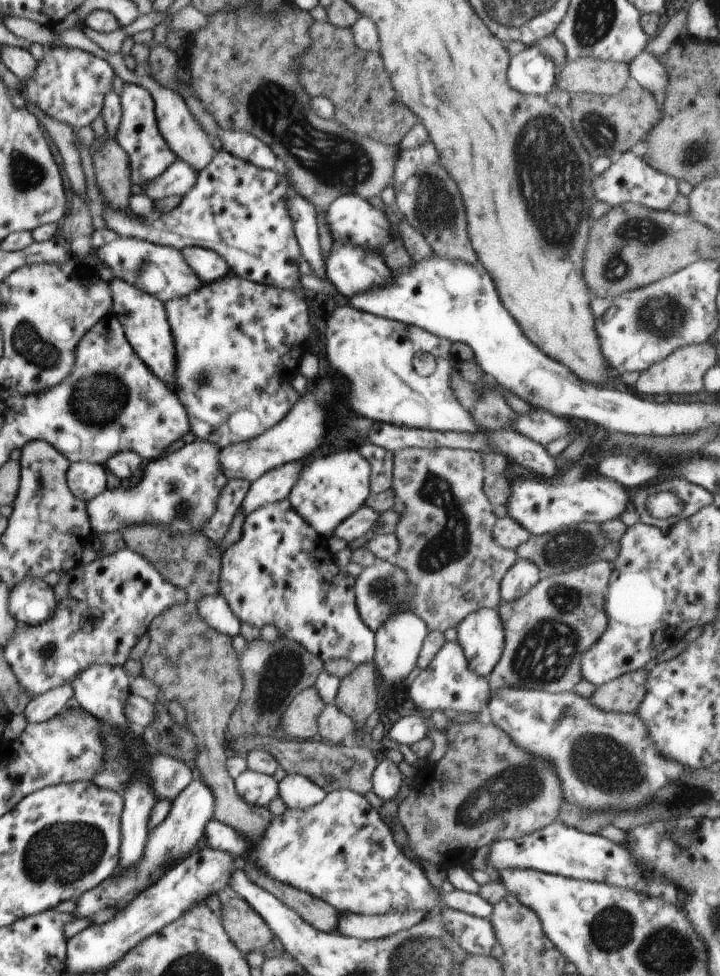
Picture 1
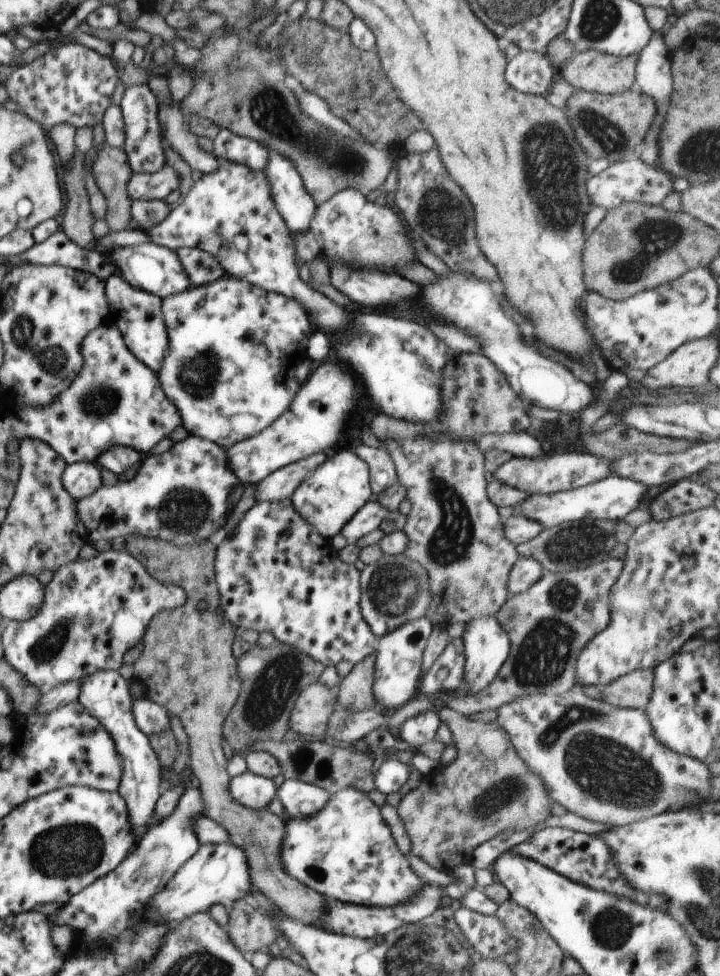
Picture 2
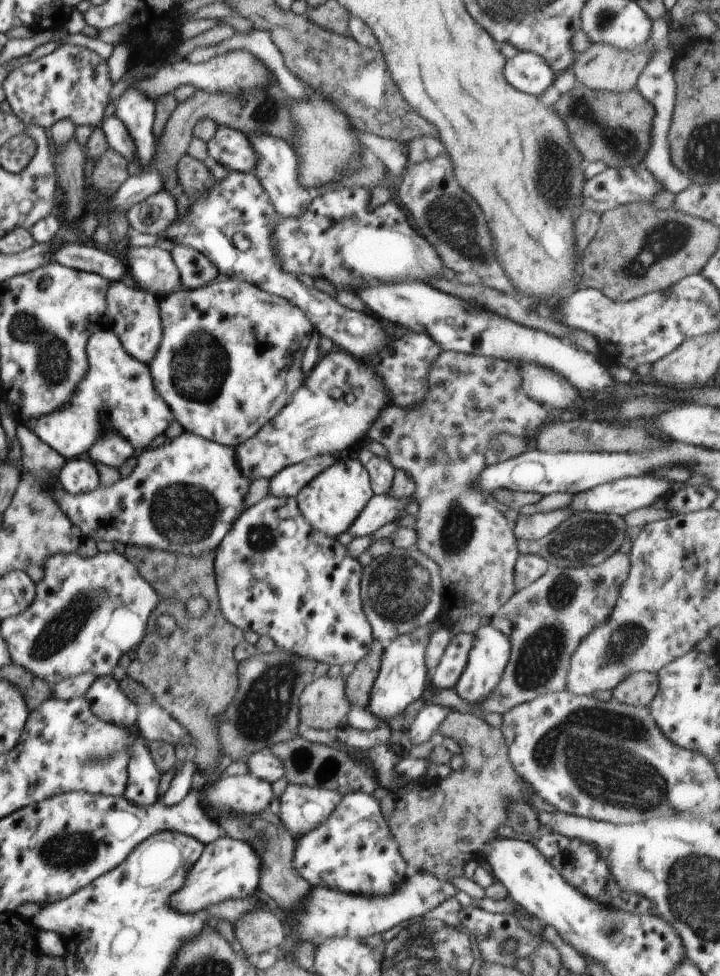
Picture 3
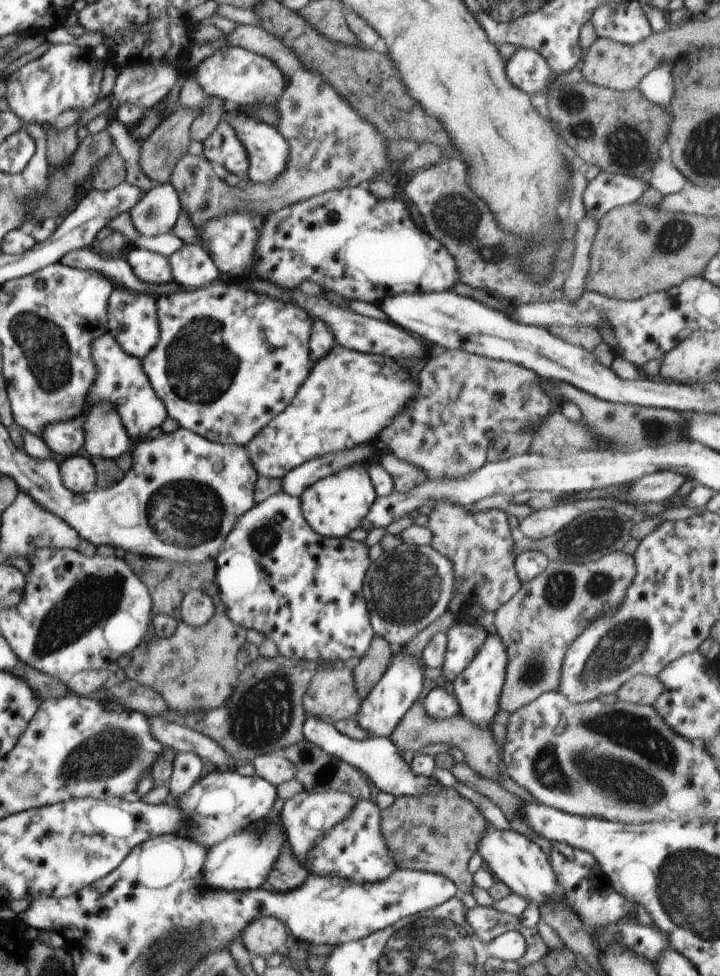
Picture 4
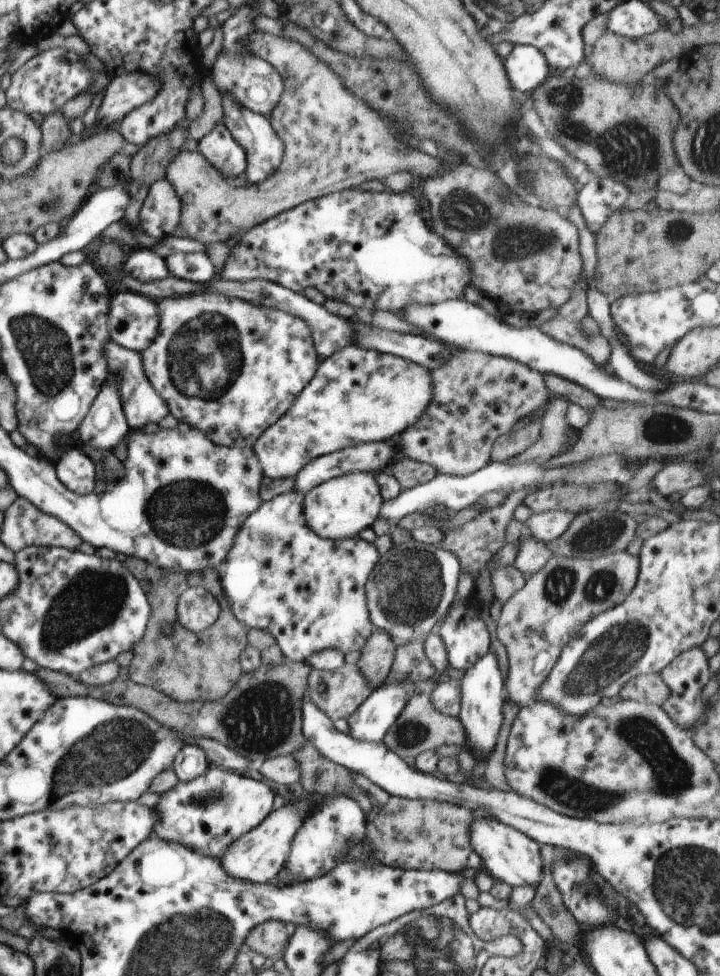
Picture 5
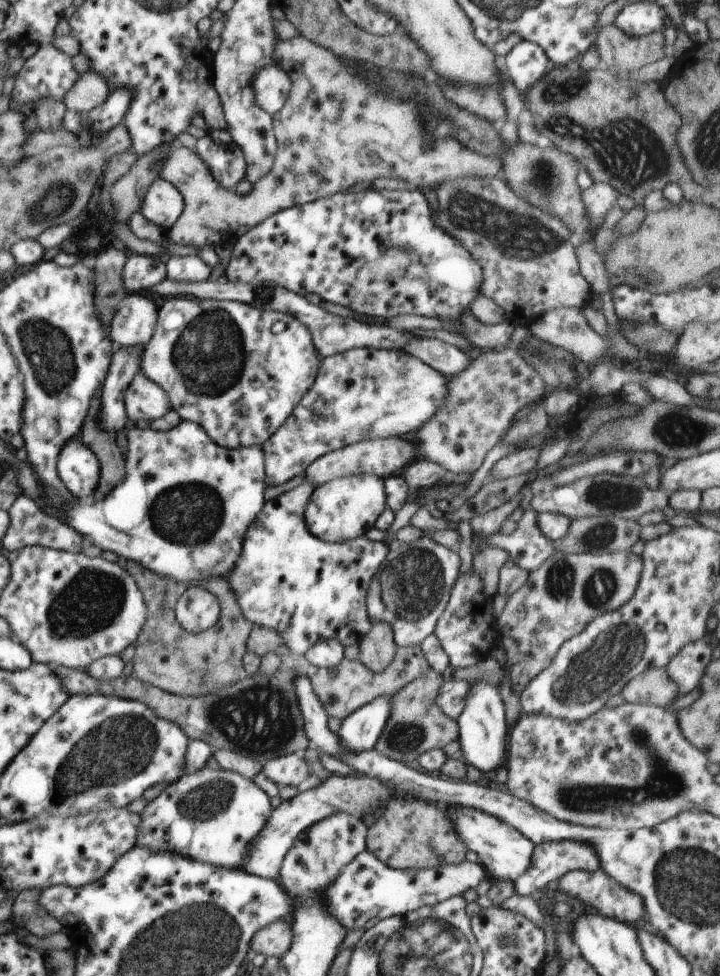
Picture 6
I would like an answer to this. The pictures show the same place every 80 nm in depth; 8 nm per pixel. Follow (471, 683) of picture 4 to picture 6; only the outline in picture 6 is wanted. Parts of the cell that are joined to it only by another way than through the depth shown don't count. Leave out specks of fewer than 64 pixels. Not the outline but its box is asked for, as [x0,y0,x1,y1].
[456,680,509,772]

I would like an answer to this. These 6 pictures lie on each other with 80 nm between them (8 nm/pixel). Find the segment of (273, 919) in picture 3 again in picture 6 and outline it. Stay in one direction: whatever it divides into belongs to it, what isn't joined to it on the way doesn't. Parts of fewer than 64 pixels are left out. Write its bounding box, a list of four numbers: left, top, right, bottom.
[250,919,292,957]

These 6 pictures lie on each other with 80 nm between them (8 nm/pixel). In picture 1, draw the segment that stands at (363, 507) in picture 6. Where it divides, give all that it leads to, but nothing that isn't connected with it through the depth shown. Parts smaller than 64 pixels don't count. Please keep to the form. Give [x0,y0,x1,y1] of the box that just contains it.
[289,450,370,538]

